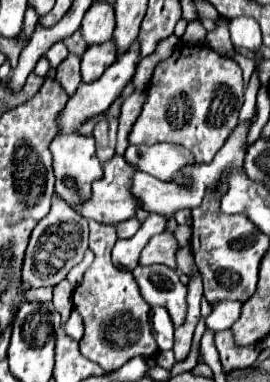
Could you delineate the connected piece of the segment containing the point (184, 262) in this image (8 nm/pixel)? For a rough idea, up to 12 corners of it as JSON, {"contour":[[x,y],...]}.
{"contour":[[179,246],[177,266],[183,274],[191,272],[193,256],[191,252],[181,252]]}

